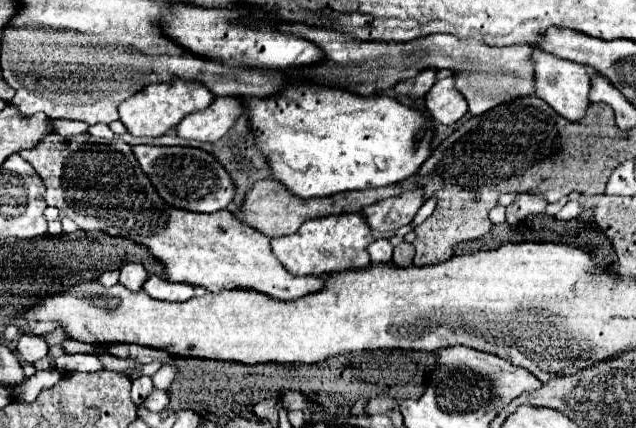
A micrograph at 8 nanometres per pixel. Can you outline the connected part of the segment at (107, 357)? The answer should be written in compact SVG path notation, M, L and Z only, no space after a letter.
M91 344L91 346L99 350L99 352L91 352L91 356L95 356L99 362L103 362L105 370L113 370L113 372L135 372L141 366L135 360L125 360L125 358L109 354L107 352L107 344Z

